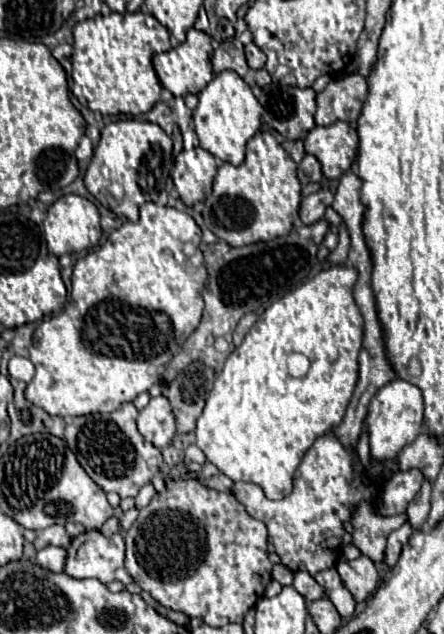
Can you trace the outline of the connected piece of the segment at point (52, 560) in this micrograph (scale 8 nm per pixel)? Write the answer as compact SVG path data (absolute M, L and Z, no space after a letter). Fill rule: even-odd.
M47 546L47 548L43 548L43 550L37 552L35 564L39 564L45 570L51 570L51 572L63 572L65 558L67 558L67 552L63 548Z

